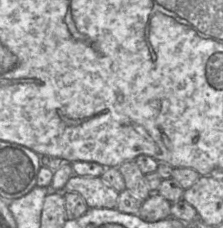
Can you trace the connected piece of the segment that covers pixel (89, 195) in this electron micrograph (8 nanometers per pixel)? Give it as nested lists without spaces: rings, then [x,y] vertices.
[[[75,174],[66,183],[64,191],[79,193],[89,208],[108,209],[117,206],[120,193],[106,184],[101,177],[82,177]]]

